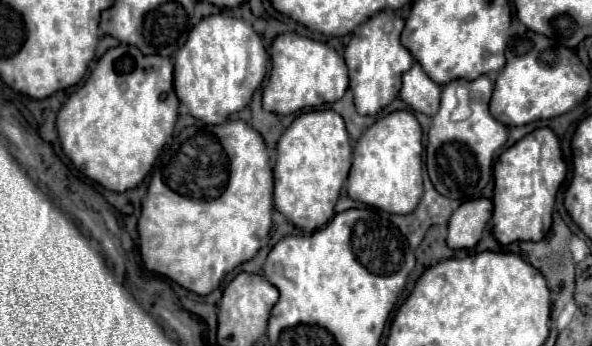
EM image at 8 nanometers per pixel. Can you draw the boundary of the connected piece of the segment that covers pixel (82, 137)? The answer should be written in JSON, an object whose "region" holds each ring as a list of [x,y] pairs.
{"region":[[[120,44],[110,48],[92,70],[90,78],[78,88],[66,104],[60,108],[56,118],[56,130],[62,142],[64,154],[72,164],[90,180],[102,184],[114,192],[126,192],[136,188],[150,172],[160,148],[174,132],[178,118],[178,98],[174,92],[174,64],[170,58],[160,54],[142,54],[136,46]]]}

